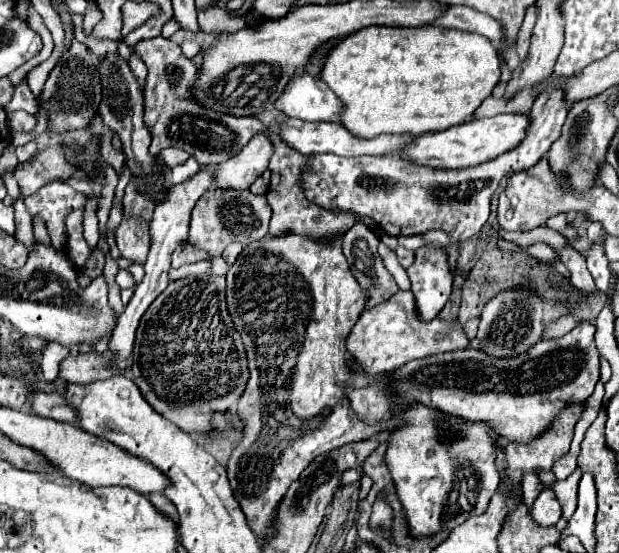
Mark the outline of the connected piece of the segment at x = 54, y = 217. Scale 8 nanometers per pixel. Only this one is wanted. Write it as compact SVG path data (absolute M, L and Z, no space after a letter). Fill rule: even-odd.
M53 181L46 184L44 188L40 188L40 192L28 196L24 202L32 216L40 214L44 218L52 246L56 250L62 250L64 248L64 216L72 212L74 208L84 206L86 198L69 185Z

